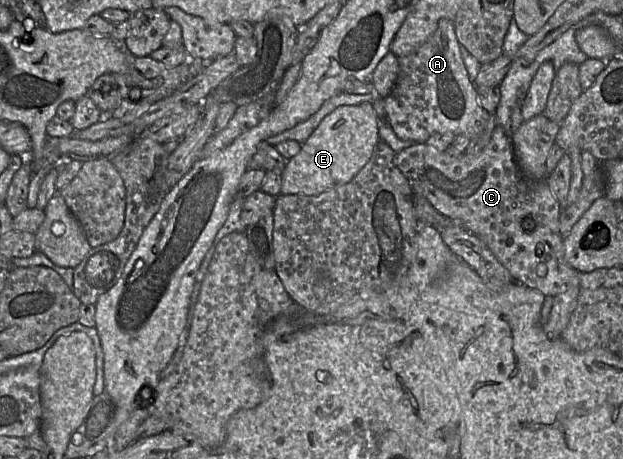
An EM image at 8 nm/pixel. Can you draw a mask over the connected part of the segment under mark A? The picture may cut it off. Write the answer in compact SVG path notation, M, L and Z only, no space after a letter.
M442 18L436 31L425 43L411 54L398 58L398 77L392 91L384 99L384 104L387 121L400 139L425 143L433 134L445 132L473 138L485 129L490 114L478 101L476 86L469 80L459 48L453 21Z

